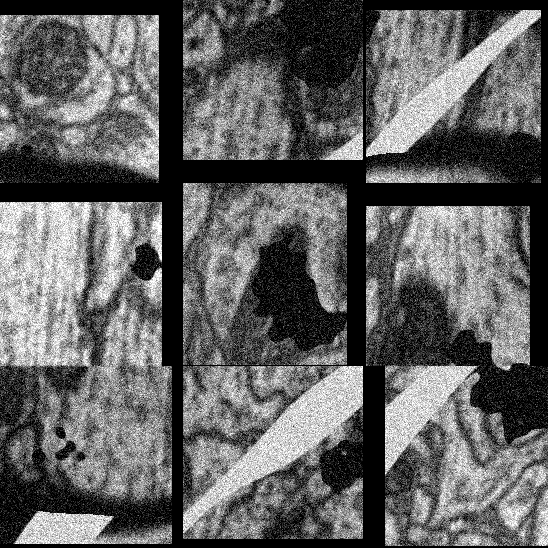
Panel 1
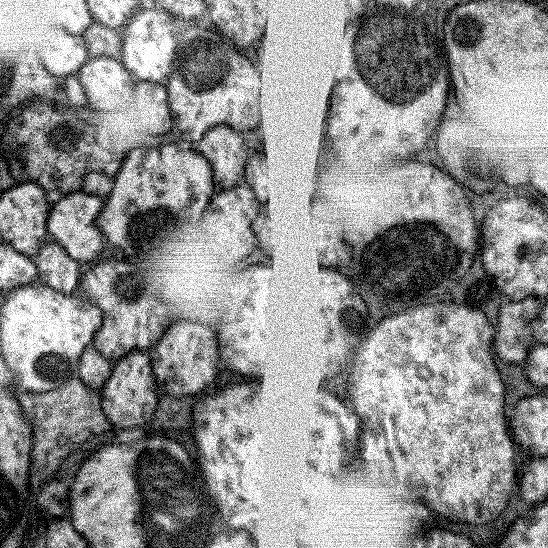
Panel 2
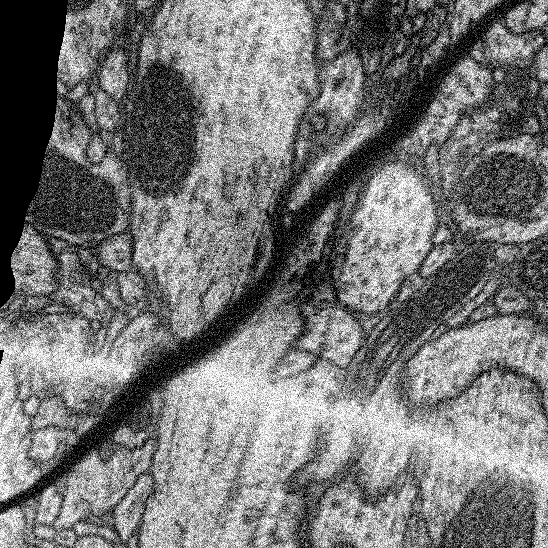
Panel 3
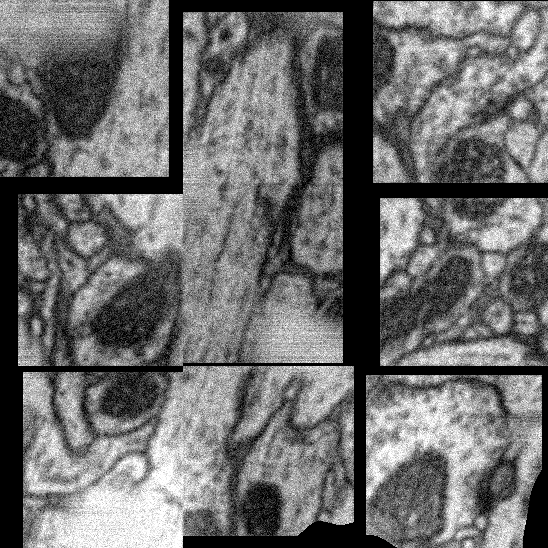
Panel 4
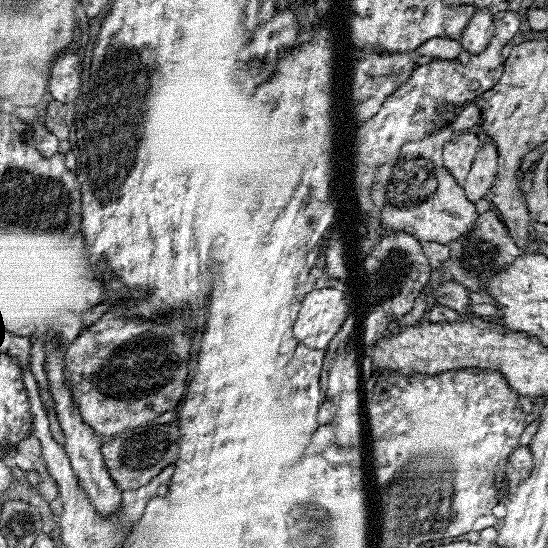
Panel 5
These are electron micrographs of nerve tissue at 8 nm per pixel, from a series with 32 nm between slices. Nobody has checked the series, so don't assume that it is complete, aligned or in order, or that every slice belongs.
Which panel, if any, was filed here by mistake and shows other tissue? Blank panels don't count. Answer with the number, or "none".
2

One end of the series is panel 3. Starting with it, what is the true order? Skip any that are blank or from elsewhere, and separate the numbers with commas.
3, 1, 4, 5

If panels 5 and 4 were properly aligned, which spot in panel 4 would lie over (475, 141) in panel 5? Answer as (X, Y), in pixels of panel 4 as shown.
(534, 132)

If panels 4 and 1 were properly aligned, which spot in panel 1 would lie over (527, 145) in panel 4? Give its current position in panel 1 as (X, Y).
(104, 31)

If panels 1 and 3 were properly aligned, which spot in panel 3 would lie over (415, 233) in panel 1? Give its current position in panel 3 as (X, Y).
(165, 17)

